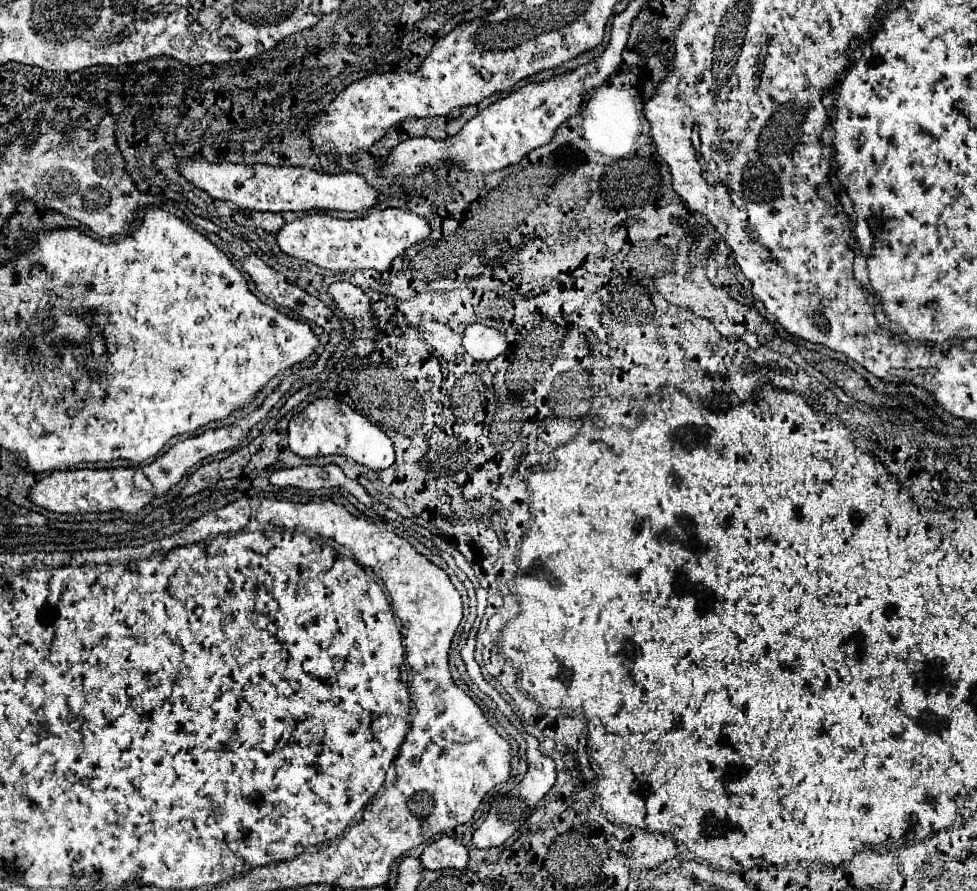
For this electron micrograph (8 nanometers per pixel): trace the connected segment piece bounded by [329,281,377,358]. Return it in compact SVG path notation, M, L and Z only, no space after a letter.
M341 281L333 283L329 287L329 295L337 301L337 307L351 319L357 331L357 339L352 346L356 355L361 358L369 358L375 351L375 339L377 339L377 315L371 309L371 299L355 285Z

